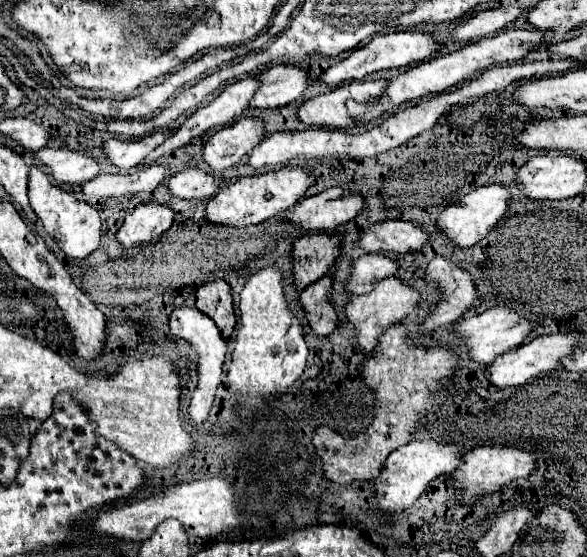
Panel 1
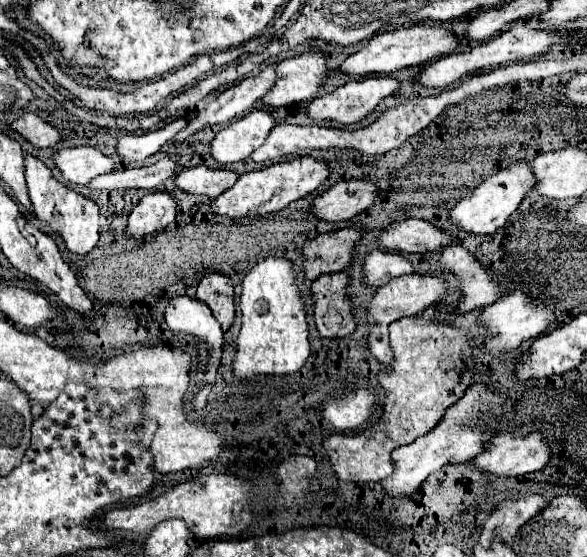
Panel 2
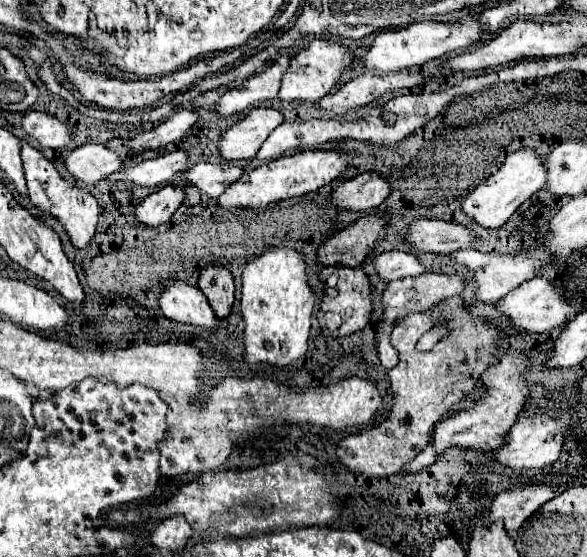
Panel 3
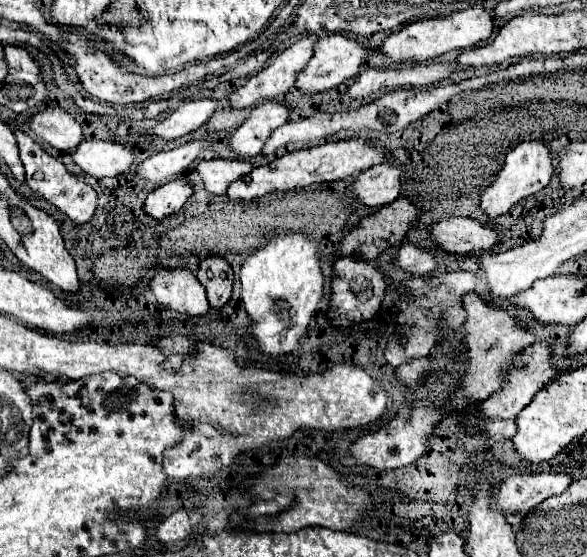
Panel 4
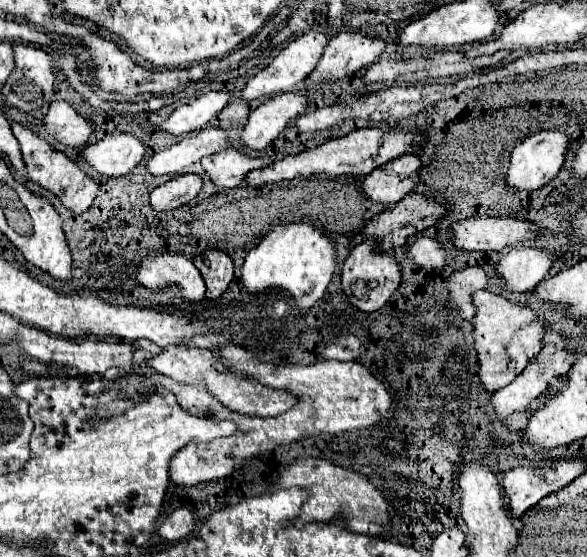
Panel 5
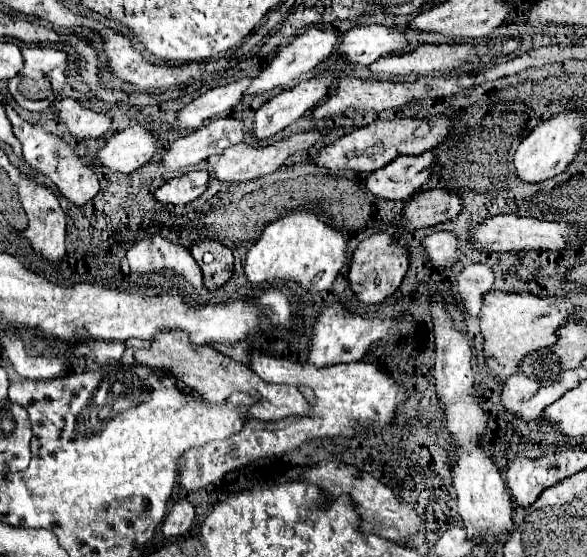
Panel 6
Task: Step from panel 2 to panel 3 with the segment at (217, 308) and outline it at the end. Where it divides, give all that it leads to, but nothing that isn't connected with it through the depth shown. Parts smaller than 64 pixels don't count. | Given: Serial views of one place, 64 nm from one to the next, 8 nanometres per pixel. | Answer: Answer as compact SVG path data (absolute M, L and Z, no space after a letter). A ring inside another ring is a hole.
M208 266L198 280L198 288L208 298L214 314L222 320L230 316L234 304L234 282L232 274L220 266Z

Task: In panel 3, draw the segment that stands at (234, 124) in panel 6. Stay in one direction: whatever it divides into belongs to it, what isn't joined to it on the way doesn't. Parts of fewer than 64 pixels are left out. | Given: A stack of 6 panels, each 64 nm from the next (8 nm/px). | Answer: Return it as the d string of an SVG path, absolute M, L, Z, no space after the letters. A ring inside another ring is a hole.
M174 150L166 152L158 158L152 160L142 160L136 166L122 168L110 176L106 176L102 182L114 184L114 182L132 182L138 186L162 186L168 180L172 180L178 172L186 170L186 152L184 150Z

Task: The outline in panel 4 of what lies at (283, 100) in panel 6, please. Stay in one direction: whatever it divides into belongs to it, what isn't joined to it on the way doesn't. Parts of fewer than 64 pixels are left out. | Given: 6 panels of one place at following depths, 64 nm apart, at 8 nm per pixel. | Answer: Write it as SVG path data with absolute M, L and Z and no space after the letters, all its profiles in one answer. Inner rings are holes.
M260 102L254 106L254 110L250 112L250 116L230 134L228 138L228 148L232 152L238 154L238 158L254 158L262 152L264 148L264 142L268 140L268 136L278 128L282 126L286 120L288 120L288 114L290 110L284 106L284 104L272 104L272 102Z

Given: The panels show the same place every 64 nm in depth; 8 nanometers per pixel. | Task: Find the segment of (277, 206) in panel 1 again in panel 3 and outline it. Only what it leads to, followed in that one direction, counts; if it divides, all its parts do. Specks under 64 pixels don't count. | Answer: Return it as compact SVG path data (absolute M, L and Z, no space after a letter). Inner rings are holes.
M306 150L292 156L278 158L270 164L264 164L252 172L246 172L240 180L226 188L222 196L218 196L216 204L224 210L233 211L234 208L266 208L280 200L290 200L294 196L302 196L314 192L326 184L330 184L336 176L346 170L346 164L352 160L350 154L342 154L336 150Z

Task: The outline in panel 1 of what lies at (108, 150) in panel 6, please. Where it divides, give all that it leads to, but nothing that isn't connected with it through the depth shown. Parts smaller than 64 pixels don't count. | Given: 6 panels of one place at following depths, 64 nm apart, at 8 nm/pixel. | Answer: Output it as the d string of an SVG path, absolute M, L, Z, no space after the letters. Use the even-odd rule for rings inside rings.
M42 148L34 156L50 168L52 178L60 184L84 184L100 174L100 166L88 152Z

